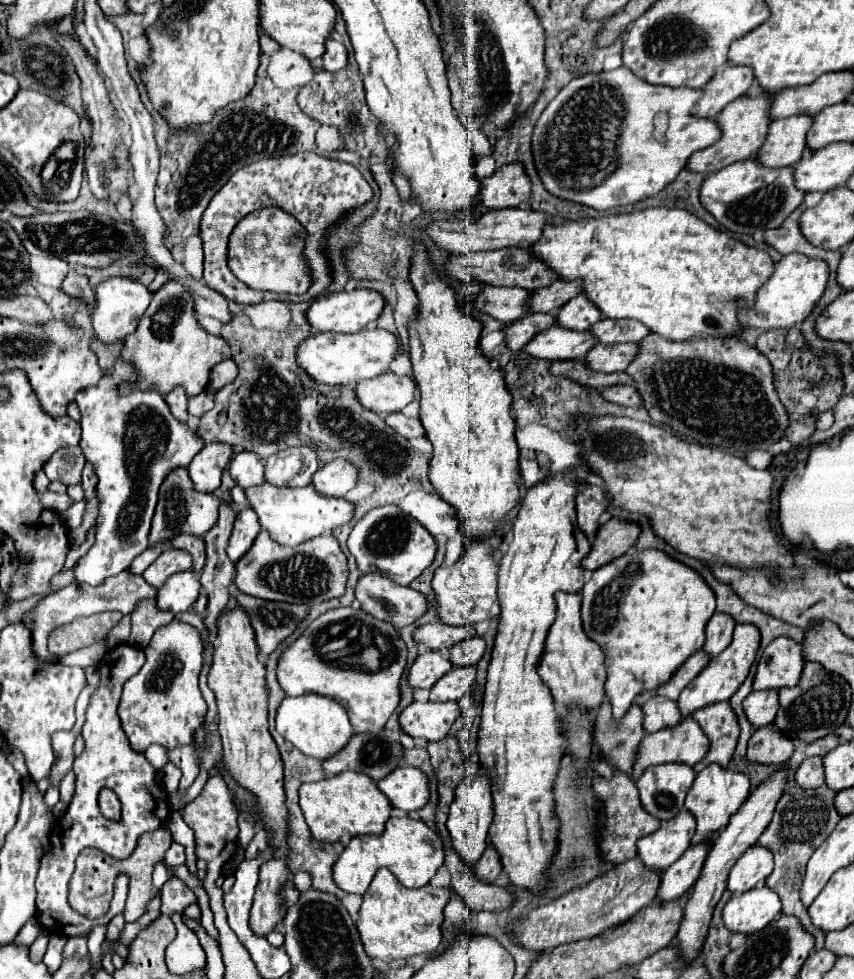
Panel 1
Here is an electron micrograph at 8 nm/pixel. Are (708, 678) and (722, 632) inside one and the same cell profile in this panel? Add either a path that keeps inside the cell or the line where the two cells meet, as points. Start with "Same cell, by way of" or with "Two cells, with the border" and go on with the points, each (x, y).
Two cells, with the border (711, 657), (718, 656), (720, 652), (723, 652), (730, 645), (730, 642), (732, 642), (733, 631), (736, 627), (736, 623)

